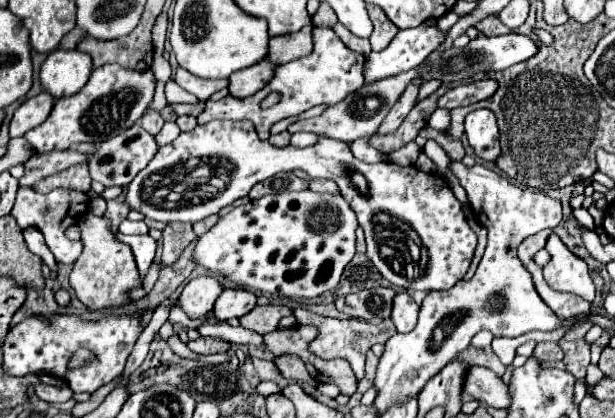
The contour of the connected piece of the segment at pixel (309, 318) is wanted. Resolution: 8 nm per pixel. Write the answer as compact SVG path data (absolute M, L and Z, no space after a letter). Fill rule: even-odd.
M295 308L295 318L297 318L297 324L315 326L319 330L319 336L315 336L315 340L311 340L311 352L315 352L319 358L325 358L325 360L345 358L347 362L351 362L351 368L353 368L358 381L365 375L365 352L373 344L385 344L397 332L395 324L391 320L383 320L381 324L367 324L367 322L361 322L355 318L339 320L339 318L319 316L305 308Z

